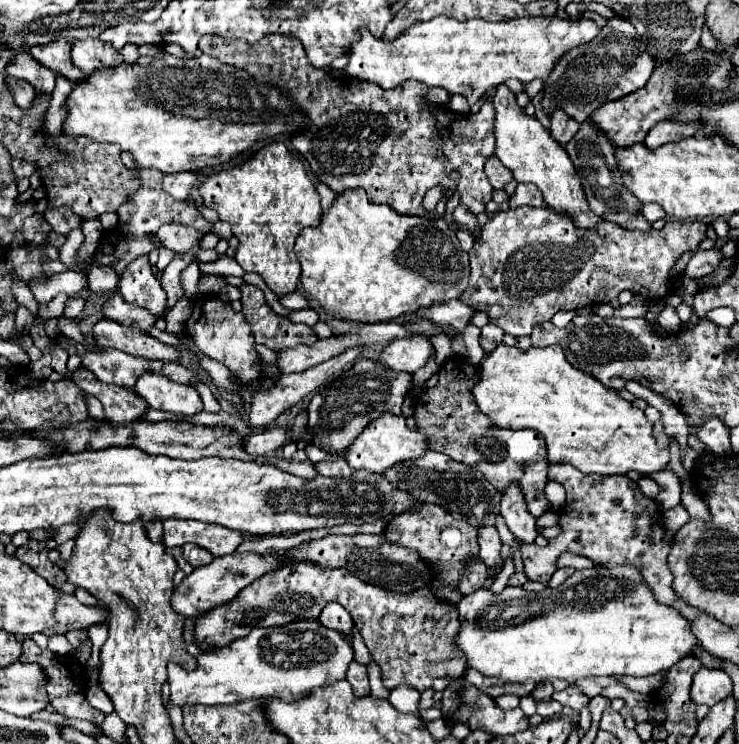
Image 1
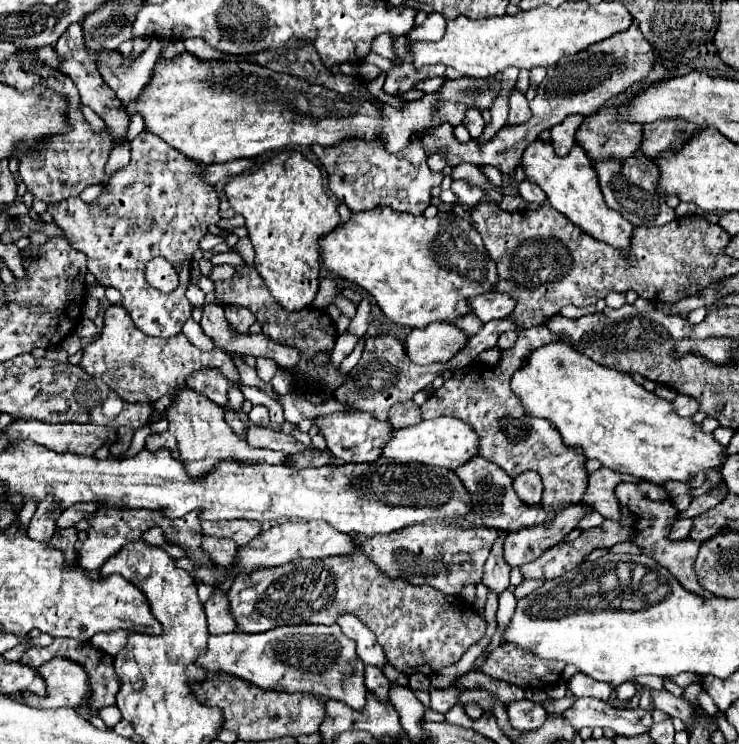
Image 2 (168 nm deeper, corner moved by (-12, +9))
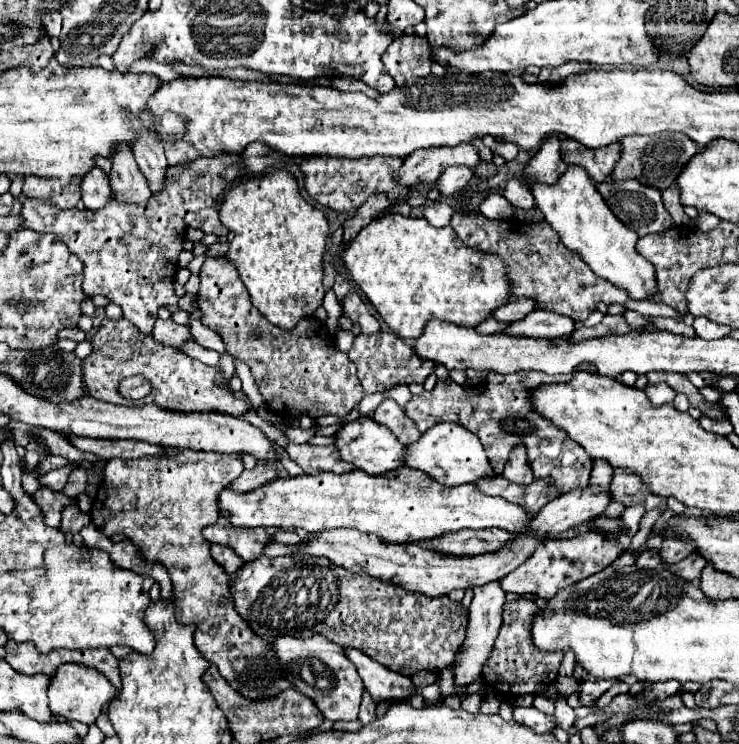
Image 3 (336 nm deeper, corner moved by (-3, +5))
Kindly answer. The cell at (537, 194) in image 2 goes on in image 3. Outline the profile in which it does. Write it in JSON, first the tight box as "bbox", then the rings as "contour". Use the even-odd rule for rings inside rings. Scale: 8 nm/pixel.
{"bbox":[503,178,535,210],"contour":[[[511,178],[505,186],[505,192],[503,196],[511,202],[511,206],[515,208],[523,208],[523,210],[529,210],[535,206],[533,202],[533,196],[531,192],[527,192],[527,186],[521,184],[521,178]]]}

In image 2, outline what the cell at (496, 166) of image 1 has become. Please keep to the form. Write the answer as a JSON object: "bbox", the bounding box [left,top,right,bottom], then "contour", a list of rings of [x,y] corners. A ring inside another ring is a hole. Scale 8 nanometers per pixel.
{"bbox":[422,22,656,174],"contour":[[[634,22],[630,28],[618,32],[616,36],[610,36],[608,40],[602,40],[600,44],[592,44],[592,48],[586,48],[584,52],[578,52],[576,56],[568,56],[556,62],[552,68],[548,68],[548,74],[542,80],[536,92],[536,98],[530,102],[532,118],[528,122],[502,128],[480,150],[474,140],[470,140],[468,144],[460,144],[452,134],[454,128],[448,124],[440,124],[440,128],[432,128],[432,132],[424,132],[422,140],[424,140],[426,152],[434,154],[436,150],[446,146],[450,166],[458,166],[460,162],[472,162],[478,166],[490,164],[490,166],[496,166],[502,174],[512,174],[516,166],[520,164],[524,148],[532,140],[536,140],[542,130],[548,130],[560,124],[570,114],[582,114],[582,116],[594,114],[608,100],[624,94],[632,86],[642,84],[646,76],[654,70],[654,66],[656,66],[656,54],[652,52],[640,28],[636,28],[636,22]],[[494,154],[497,154],[496,158]],[[499,156],[500,158],[497,158]]]}

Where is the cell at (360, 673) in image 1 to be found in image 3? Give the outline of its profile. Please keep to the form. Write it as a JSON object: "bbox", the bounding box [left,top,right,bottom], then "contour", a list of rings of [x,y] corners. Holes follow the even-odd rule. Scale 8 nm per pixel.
{"bbox":[359,692,375,726],"contour":[[[367,692],[363,694],[363,702],[361,702],[361,712],[359,712],[359,722],[363,726],[371,724],[375,720],[375,702],[371,700],[371,696],[367,696]]]}

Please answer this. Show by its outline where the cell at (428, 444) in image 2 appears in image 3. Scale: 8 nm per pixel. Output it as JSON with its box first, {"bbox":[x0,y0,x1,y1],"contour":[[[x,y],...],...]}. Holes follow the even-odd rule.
{"bbox":[407,422,495,486],"contour":[[[443,422],[429,428],[417,442],[407,446],[407,464],[417,468],[431,478],[435,478],[443,486],[459,486],[459,484],[475,484],[481,478],[493,478],[495,472],[487,460],[487,454],[479,442],[479,438],[465,430],[459,424]]]}

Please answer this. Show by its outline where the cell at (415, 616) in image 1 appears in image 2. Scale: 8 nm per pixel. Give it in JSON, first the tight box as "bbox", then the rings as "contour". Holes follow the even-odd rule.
{"bbox":[228,554,486,674],"contour":[[[364,554],[328,556],[320,560],[294,560],[280,568],[260,568],[250,576],[240,576],[228,590],[230,612],[240,632],[266,632],[282,624],[334,624],[340,612],[356,614],[378,638],[386,660],[404,674],[434,674],[456,664],[462,654],[486,634],[486,620],[462,596],[448,596],[430,586],[412,586],[404,580],[392,580],[372,564]]]}

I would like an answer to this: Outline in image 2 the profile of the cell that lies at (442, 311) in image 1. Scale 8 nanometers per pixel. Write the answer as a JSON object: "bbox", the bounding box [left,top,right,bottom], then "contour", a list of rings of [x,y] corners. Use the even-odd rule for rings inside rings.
{"bbox":[468,292,516,322],"contour":[[[496,292],[480,294],[480,296],[474,296],[472,300],[468,300],[468,306],[472,308],[470,314],[474,314],[480,322],[488,322],[494,318],[506,318],[512,312],[514,304],[516,302],[510,296],[496,294]]]}

